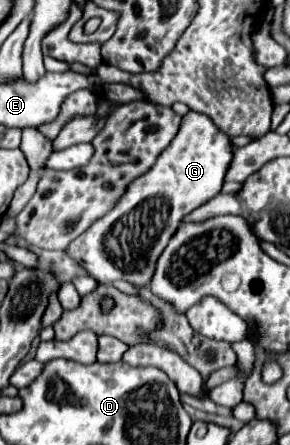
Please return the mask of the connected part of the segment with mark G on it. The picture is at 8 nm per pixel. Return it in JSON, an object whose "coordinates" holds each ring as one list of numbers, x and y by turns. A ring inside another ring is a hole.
{"coordinates":[[188,112,172,144,158,156,156,164,134,180,116,208,96,220,68,248,68,254,84,266,98,282,126,280,144,286,152,280,156,260,178,230,182,216,202,206,222,190,224,174,232,160,232,142,208,116]]}

